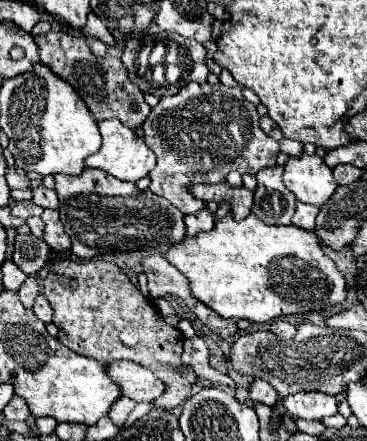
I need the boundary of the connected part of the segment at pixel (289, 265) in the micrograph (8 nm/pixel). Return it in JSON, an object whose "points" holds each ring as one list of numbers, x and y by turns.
{"points":[[226,213,214,223,212,231,194,237,186,235,184,241,170,245,166,251,166,259,186,279,190,279,190,291,198,301,206,303,218,315,230,319,266,323,280,315,318,311,322,307,336,305,346,299,346,281,336,269,334,261,326,257,318,237,312,231,304,231,294,225,266,225,252,213,240,221,236,221,232,213]]}

